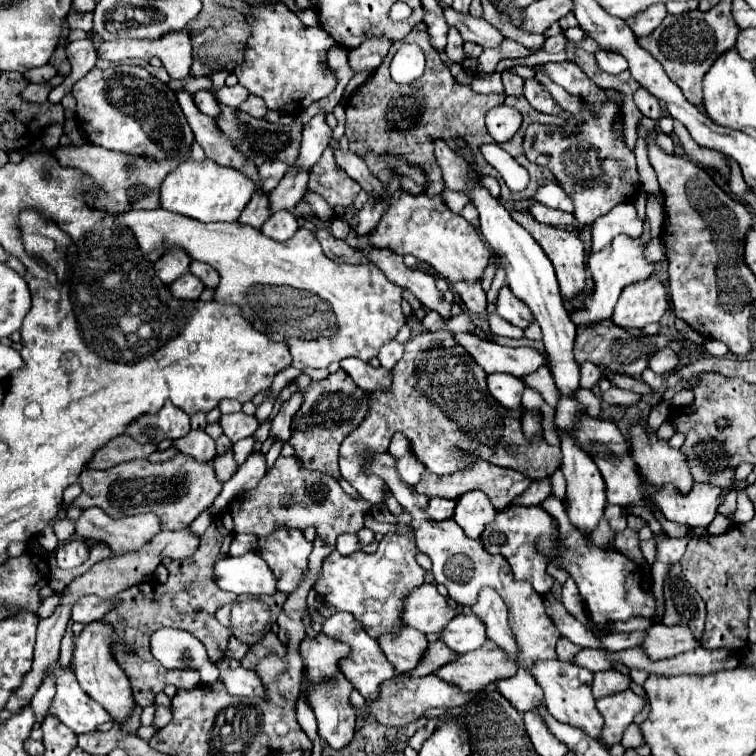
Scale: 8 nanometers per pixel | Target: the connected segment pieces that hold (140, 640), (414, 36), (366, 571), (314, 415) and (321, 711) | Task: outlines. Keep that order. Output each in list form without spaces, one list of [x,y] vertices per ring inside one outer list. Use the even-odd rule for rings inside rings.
[[[220,521],[216,525],[212,523],[208,531],[200,539],[200,547],[192,557],[186,559],[166,559],[164,567],[168,569],[170,577],[164,585],[152,585],[148,587],[150,591],[144,591],[144,583],[134,585],[120,595],[116,595],[118,605],[102,619],[104,623],[110,623],[114,633],[112,633],[112,655],[116,663],[124,669],[124,673],[132,679],[132,689],[134,689],[134,701],[140,707],[148,707],[154,703],[154,695],[164,691],[166,685],[176,685],[178,689],[184,687],[196,687],[198,681],[198,671],[184,671],[184,669],[164,669],[158,665],[158,661],[150,653],[150,635],[160,629],[160,627],[180,627],[190,633],[194,633],[206,647],[208,657],[212,663],[222,659],[230,629],[224,627],[216,619],[216,609],[234,603],[238,595],[220,591],[212,583],[212,563],[218,559],[228,557],[230,543],[234,539],[234,533],[226,531]]]
[[[412,29],[402,41],[396,41],[386,59],[382,61],[382,65],[370,75],[370,79],[360,87],[360,119],[356,121],[356,117],[352,115],[354,111],[354,103],[346,105],[346,137],[350,139],[350,149],[360,155],[370,171],[382,181],[382,183],[390,183],[392,181],[392,169],[388,167],[388,163],[384,163],[384,155],[394,155],[394,157],[402,157],[406,159],[410,165],[414,167],[422,167],[426,173],[426,189],[428,195],[434,197],[438,193],[442,193],[444,179],[440,173],[440,167],[436,163],[434,157],[434,141],[436,139],[444,139],[452,151],[456,151],[456,137],[464,135],[464,141],[468,143],[468,147],[472,149],[472,155],[476,157],[474,165],[480,171],[480,175],[492,175],[492,177],[500,177],[498,171],[494,167],[490,167],[478,153],[478,145],[482,141],[490,141],[490,135],[486,133],[486,125],[484,125],[484,115],[490,107],[496,105],[510,105],[516,107],[522,115],[524,115],[524,129],[528,123],[534,121],[546,121],[542,113],[534,111],[526,99],[522,97],[510,97],[510,95],[480,95],[474,93],[470,87],[460,85],[450,69],[446,67],[446,63],[440,59],[438,51],[432,51],[430,43],[428,43],[428,33],[426,31],[418,31]],[[402,43],[416,43],[422,47],[424,55],[426,55],[426,71],[420,79],[408,83],[408,85],[398,85],[392,81],[390,77],[390,61],[396,53],[396,49]]]
[[[386,533],[384,539],[378,543],[376,553],[352,553],[352,555],[340,555],[338,551],[332,551],[330,557],[324,559],[322,563],[322,575],[320,579],[314,583],[314,591],[330,605],[336,607],[336,611],[346,611],[352,613],[354,619],[358,619],[364,627],[364,631],[378,639],[380,635],[386,633],[396,633],[402,631],[404,621],[402,621],[402,611],[404,611],[404,599],[408,597],[408,593],[416,587],[420,587],[424,583],[424,569],[418,565],[416,561],[416,539],[414,533]]]
[[[340,369],[326,379],[314,381],[304,387],[302,397],[304,401],[292,417],[292,437],[288,443],[294,447],[294,455],[302,461],[306,469],[322,471],[332,475],[334,479],[340,479],[338,447],[368,415],[370,395],[354,385],[352,377]]]
[[[322,631],[316,637],[304,637],[298,645],[300,657],[304,661],[304,677],[308,681],[306,687],[306,701],[310,701],[310,707],[316,715],[318,721],[318,735],[332,747],[332,749],[342,749],[348,745],[354,737],[354,727],[356,727],[356,711],[350,705],[350,693],[354,685],[344,677],[340,671],[340,661],[350,653],[350,647],[346,643],[340,643]]]

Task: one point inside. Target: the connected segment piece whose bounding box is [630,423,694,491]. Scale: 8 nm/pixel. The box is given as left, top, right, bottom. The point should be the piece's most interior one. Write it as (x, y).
(659, 464)

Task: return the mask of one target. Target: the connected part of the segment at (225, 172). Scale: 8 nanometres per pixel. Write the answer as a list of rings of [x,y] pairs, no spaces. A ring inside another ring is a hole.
[[[188,159],[164,179],[160,189],[160,201],[164,209],[180,213],[184,217],[192,217],[202,223],[232,223],[238,221],[240,213],[244,211],[254,193],[256,183],[248,179],[244,173],[232,167],[222,167],[212,159]]]

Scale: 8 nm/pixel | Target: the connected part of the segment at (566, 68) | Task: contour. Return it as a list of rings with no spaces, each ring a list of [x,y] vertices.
[[[564,61],[564,63],[546,63],[546,65],[538,65],[534,67],[536,71],[538,69],[544,69],[554,83],[562,85],[568,93],[572,95],[578,95],[582,97],[586,103],[598,103],[598,101],[610,101],[604,93],[602,87],[598,87],[594,81],[588,79],[588,75],[576,65],[576,63],[570,63],[570,61]]]

